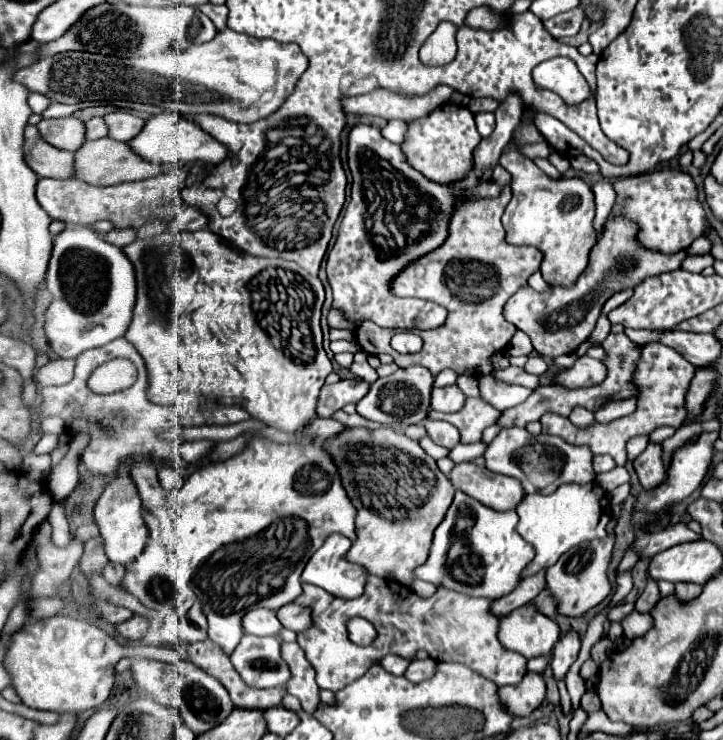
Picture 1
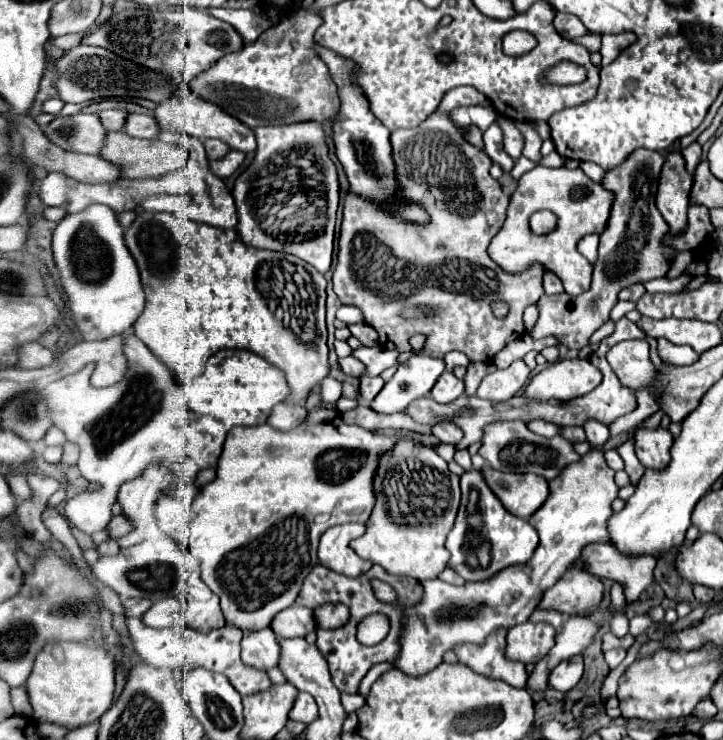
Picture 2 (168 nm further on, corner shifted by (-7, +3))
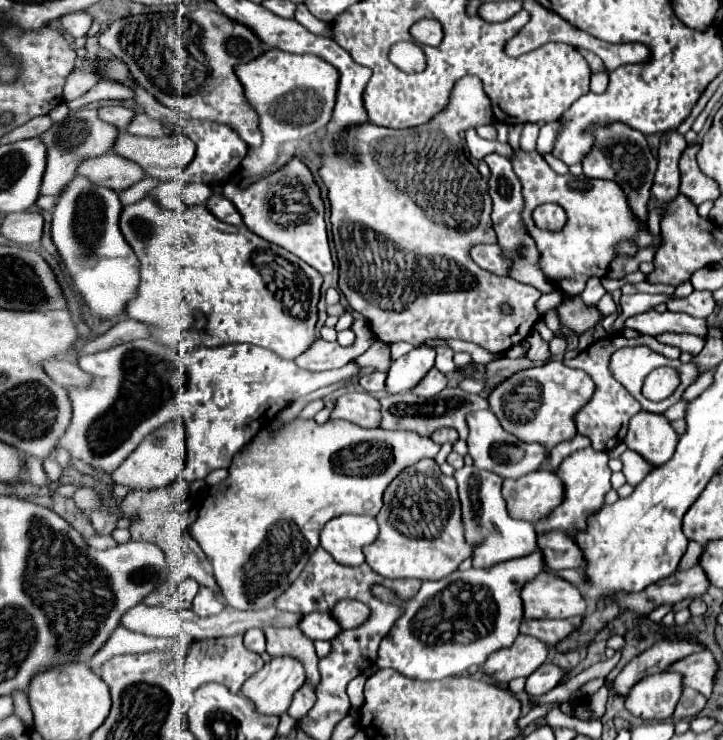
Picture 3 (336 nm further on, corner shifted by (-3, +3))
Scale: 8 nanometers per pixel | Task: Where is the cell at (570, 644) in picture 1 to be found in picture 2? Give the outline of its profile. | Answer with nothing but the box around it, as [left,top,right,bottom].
[548,656,584,692]

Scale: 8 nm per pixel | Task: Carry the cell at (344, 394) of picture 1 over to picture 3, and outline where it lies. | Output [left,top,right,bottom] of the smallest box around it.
[358,372,386,394]

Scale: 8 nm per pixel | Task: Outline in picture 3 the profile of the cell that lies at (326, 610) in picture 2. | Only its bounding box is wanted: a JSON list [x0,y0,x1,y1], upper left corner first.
[332,600,368,630]

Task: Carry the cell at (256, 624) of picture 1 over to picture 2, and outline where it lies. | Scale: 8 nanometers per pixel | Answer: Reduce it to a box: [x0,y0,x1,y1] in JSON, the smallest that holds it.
[270,606,316,638]

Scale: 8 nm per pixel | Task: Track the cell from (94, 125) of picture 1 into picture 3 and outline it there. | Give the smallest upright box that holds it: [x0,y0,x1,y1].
[98,106,134,132]

